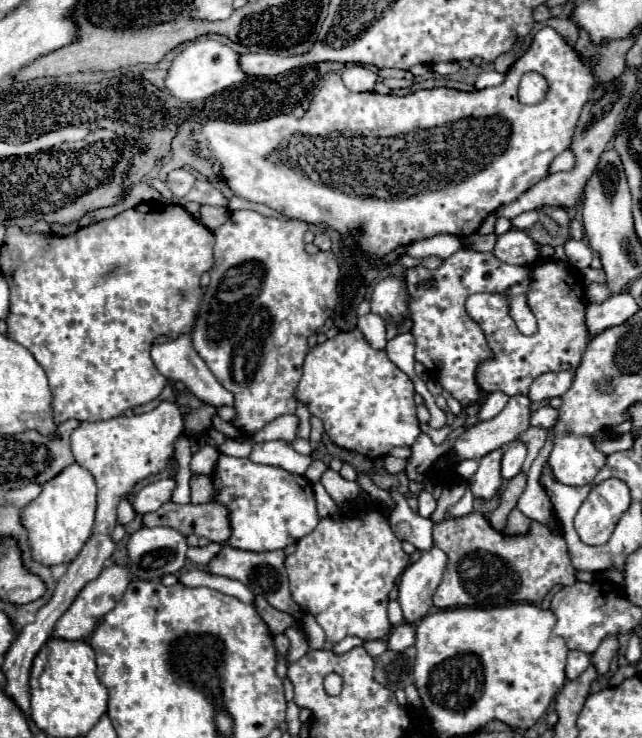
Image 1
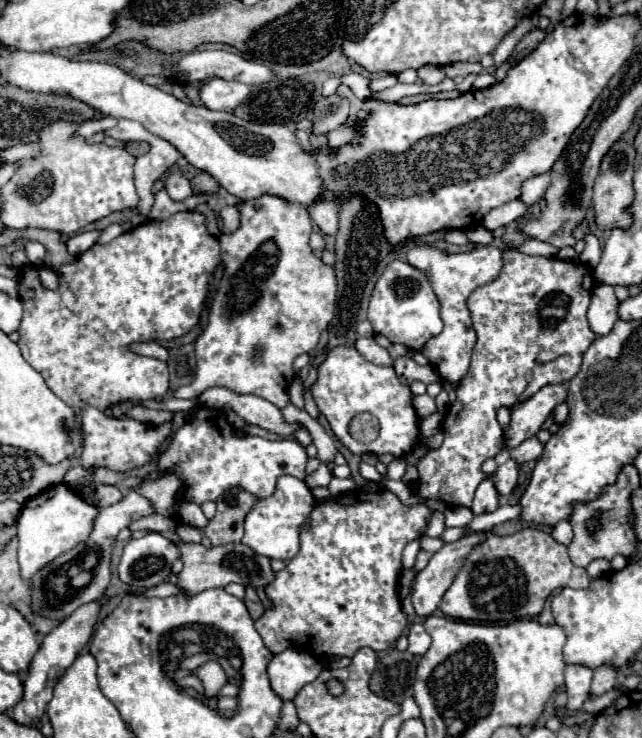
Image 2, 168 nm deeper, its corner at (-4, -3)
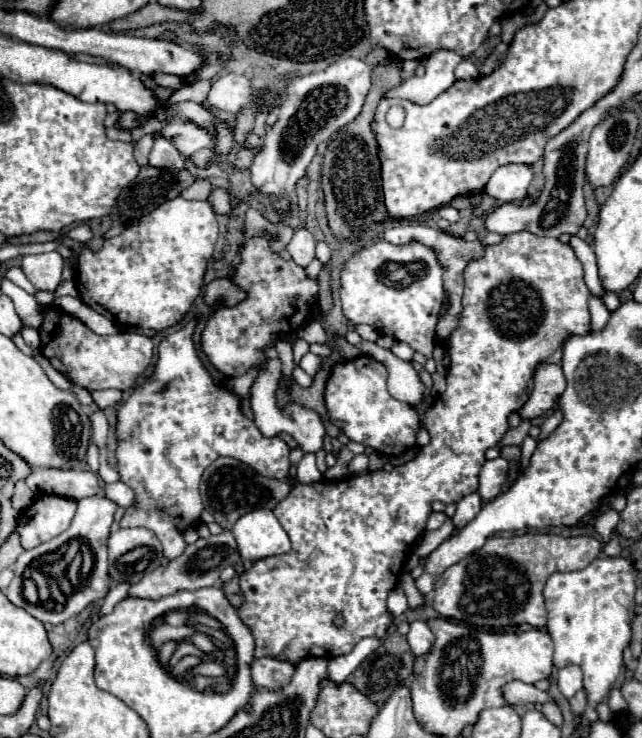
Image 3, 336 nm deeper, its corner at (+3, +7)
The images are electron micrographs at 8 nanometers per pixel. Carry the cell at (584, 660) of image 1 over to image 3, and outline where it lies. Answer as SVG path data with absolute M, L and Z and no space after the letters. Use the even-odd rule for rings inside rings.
M573 664L561 668L557 684L559 684L559 690L561 690L561 694L565 698L575 696L581 690L581 686L583 686L583 672L581 672L581 668L573 666Z

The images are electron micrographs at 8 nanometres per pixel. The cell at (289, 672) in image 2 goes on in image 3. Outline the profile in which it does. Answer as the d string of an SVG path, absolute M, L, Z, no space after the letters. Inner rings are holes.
M259 658L251 664L251 680L257 688L269 688L279 690L285 686L293 676L295 664L291 662L279 662L275 658Z

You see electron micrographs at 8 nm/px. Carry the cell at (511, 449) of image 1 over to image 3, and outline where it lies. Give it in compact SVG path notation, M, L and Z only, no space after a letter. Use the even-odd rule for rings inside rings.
M495 458L495 460L487 460L481 468L479 474L479 496L483 500L483 504L487 504L489 500L497 498L501 494L503 482L507 478L507 460L505 458Z

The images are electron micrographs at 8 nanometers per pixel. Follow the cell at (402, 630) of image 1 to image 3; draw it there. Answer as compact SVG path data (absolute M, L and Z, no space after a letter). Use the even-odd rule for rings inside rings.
M415 620L415 622L411 622L411 630L407 634L407 640L409 640L411 652L415 656L423 656L423 654L427 654L431 650L435 636L433 636L431 628L427 626L427 622Z

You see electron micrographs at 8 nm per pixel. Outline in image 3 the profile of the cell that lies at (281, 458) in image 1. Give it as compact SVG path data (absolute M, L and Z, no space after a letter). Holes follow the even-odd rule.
M193 318L181 330L171 332L161 340L159 360L155 364L153 374L143 384L139 384L127 398L127 402L123 402L117 410L117 472L119 480L135 492L135 504L125 510L121 518L121 528L149 528L161 540L163 554L169 560L181 556L181 552L185 550L185 530L195 528L195 524L201 522L199 474L203 474L215 458L231 456L241 462L249 462L255 472L277 480L287 478L287 472L291 468L289 446L285 444L285 440L281 440L279 436L263 436L253 424L253 420L243 416L241 398L229 388L215 384L211 372L205 368L193 346L195 326L197 318Z

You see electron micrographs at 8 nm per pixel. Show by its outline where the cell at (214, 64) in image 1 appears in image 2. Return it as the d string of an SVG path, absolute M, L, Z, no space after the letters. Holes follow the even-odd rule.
M208 78L200 82L200 100L210 110L232 112L250 94L250 86L242 82L228 82L222 78Z

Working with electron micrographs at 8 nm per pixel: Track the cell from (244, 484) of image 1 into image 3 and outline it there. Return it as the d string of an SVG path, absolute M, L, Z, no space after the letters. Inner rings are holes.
M259 508L241 516L233 526L233 536L243 560L255 562L289 552L291 540L271 510Z

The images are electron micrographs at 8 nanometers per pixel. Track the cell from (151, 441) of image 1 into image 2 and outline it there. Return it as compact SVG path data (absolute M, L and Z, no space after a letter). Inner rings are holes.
M86 406L82 412L82 430L84 430L84 446L80 454L82 468L110 468L114 472L128 472L132 468L140 468L158 454L164 440L172 434L172 422L164 422L158 426L142 424L132 418L110 418L104 412Z

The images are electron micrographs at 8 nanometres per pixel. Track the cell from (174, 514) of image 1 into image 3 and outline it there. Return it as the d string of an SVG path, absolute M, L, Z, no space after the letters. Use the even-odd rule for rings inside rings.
M217 458L213 464L209 464L209 468L201 478L201 484L207 484L207 502L211 502L211 514L223 530L231 530L233 524L245 512L251 512L257 508L273 510L291 492L291 486L287 484L287 480L265 478L257 474L253 468L249 468L245 462L239 462L235 458Z

